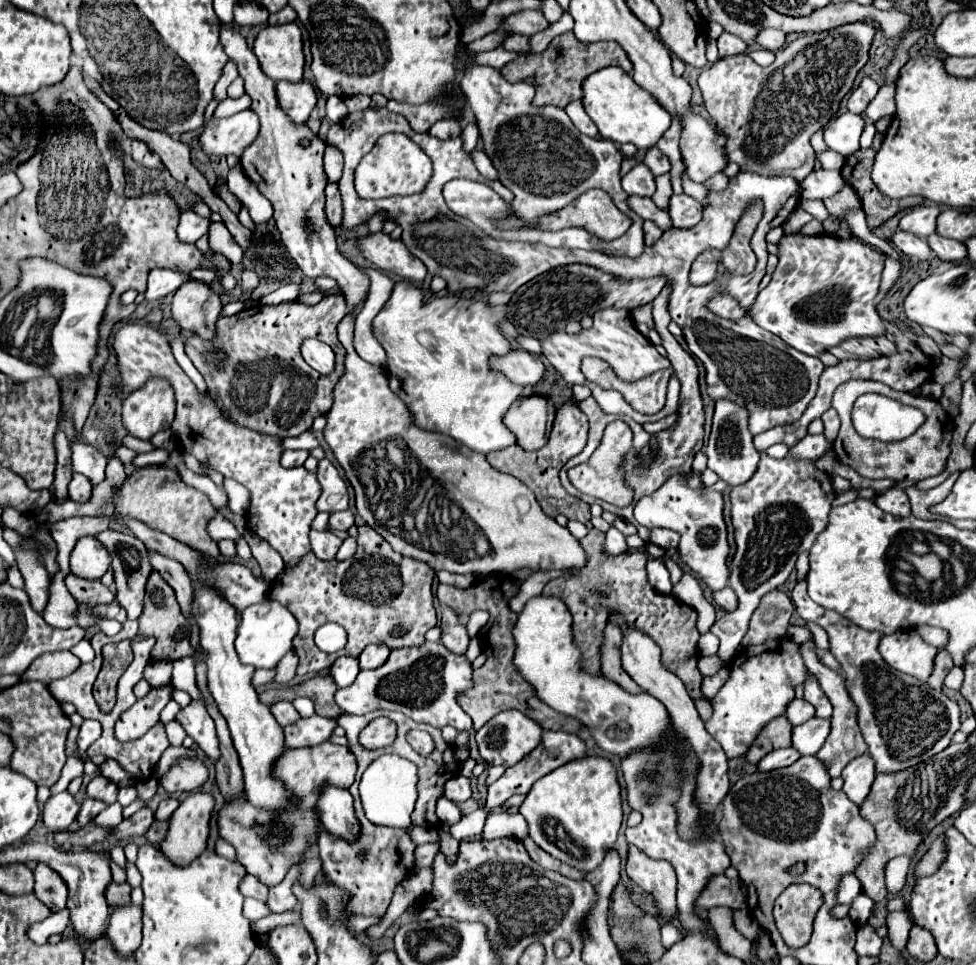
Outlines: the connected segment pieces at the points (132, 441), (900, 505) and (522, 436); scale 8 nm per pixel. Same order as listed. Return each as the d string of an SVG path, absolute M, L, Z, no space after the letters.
M131 435L124 437L122 446L135 450L139 453L146 453L155 449L150 441L143 441L132 437Z
M891 488L879 496L873 498L873 502L883 510L883 512L889 512L889 514L895 514L895 516L909 516L911 514L911 506L909 506L909 498L903 490L899 488Z
M537 394L519 398L511 404L503 422L517 436L523 450L539 450L549 438L549 400Z

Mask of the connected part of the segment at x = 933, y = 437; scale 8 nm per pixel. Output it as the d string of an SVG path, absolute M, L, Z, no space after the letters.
M849 380L847 384L841 384L835 394L833 394L833 408L837 410L839 418L841 418L841 428L837 438L833 440L833 450L837 454L837 460L841 464L851 466L855 472L859 472L863 478L869 480L879 480L879 478L895 478L895 480L923 480L929 476L937 476L939 472L943 472L945 464L947 464L947 456L951 452L949 448L949 440L951 440L951 418L947 412L943 412L941 404L937 400L931 398L919 398L917 408L923 410L925 414L925 422L921 424L921 428L917 428L917 432L913 432L909 438L901 440L901 442L879 442L879 440L869 440L863 438L855 432L853 424L851 424L851 408L853 402L867 392L877 392L877 394L905 394L905 392L895 392L891 388L887 388L881 382L867 382L867 380Z

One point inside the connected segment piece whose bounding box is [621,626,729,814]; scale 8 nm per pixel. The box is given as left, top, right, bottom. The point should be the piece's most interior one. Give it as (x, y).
(641, 657)

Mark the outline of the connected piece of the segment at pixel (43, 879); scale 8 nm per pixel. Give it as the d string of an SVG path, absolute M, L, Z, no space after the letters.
M37 864L37 868L33 870L33 876L35 876L35 896L51 912L63 910L65 908L65 902L67 902L67 886L59 878L59 874L55 874L45 864Z

